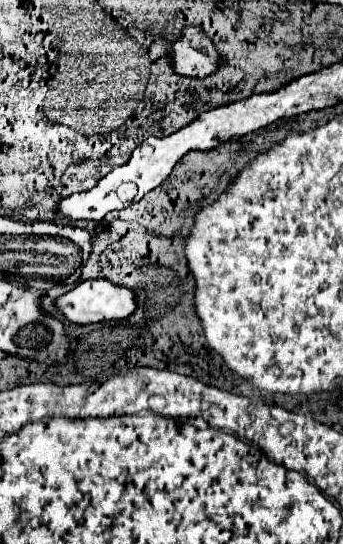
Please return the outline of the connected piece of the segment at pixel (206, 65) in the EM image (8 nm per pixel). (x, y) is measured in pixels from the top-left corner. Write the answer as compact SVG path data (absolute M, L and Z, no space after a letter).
M187 27L171 49L175 71L189 77L205 77L217 69L217 53L203 55L199 45L207 45L207 35L199 27Z

